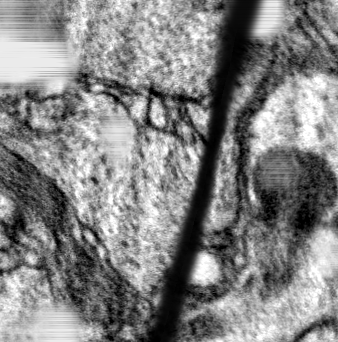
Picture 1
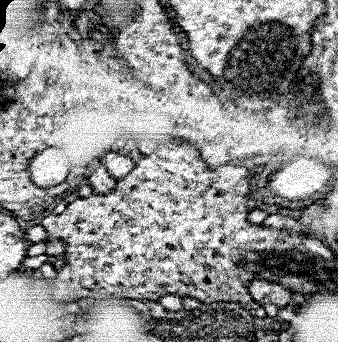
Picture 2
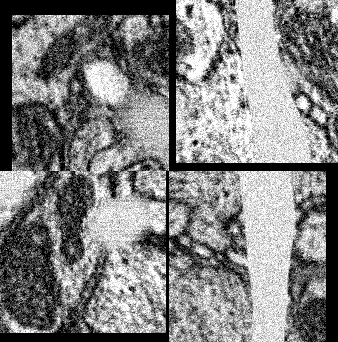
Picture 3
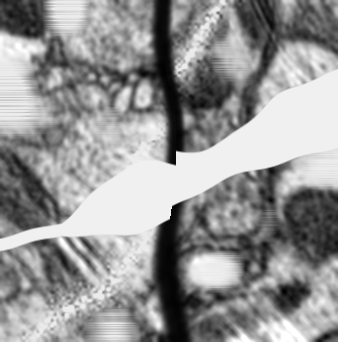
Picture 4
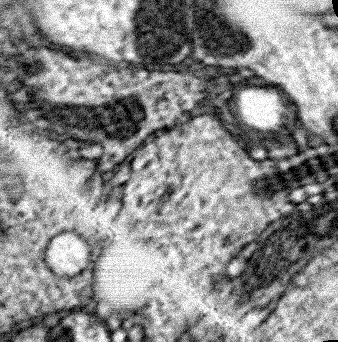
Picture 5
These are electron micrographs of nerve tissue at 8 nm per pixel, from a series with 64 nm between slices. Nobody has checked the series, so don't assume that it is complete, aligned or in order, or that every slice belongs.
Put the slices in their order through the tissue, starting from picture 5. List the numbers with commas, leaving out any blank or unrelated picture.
5, 2, 1, 4, 3

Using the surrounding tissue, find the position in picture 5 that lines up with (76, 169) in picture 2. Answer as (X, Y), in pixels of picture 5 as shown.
(91, 239)

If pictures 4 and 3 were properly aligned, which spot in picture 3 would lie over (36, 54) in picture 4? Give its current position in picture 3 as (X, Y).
(317, 282)

